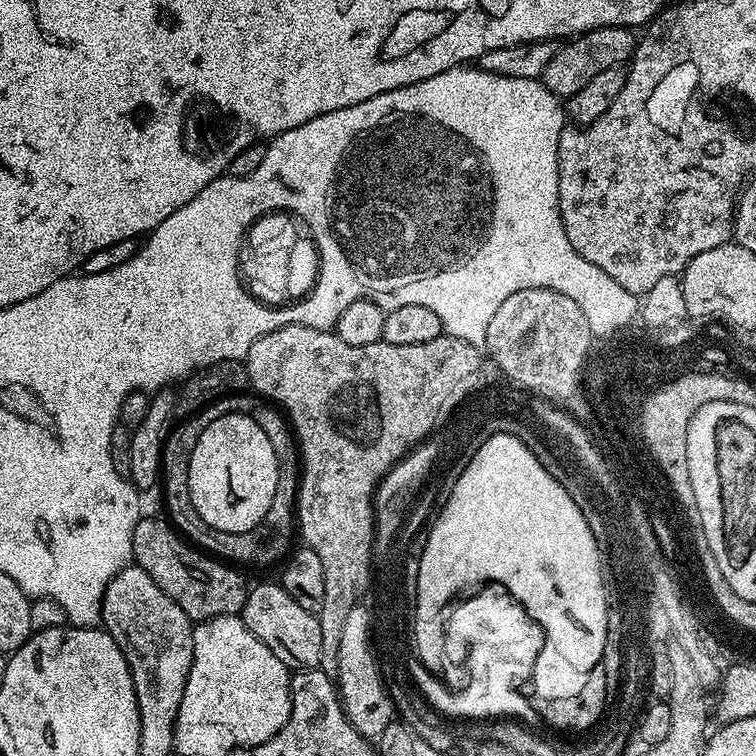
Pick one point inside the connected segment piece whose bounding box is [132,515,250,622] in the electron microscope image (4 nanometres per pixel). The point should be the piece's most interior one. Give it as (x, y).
(206, 587)

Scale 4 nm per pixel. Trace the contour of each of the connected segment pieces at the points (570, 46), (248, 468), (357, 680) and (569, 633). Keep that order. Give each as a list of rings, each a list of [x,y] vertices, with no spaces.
[[[606,26],[593,32],[585,32],[583,36],[569,39],[557,47],[554,58],[546,62],[542,83],[557,98],[567,98],[578,94],[578,90],[582,90],[582,86],[586,86],[586,82],[591,82],[601,70],[610,70],[610,66],[621,66],[631,61],[637,43],[637,37],[630,28]]]
[[[231,412],[209,420],[190,454],[188,485],[190,502],[206,526],[226,534],[254,530],[266,518],[266,510],[270,510],[280,486],[280,463],[266,430],[246,412]]]
[[[356,607],[350,610],[350,615],[346,617],[346,626],[342,626],[342,640],[338,642],[338,670],[334,680],[338,685],[344,713],[354,730],[358,730],[358,734],[363,736],[378,738],[386,730],[386,726],[394,723],[394,702],[389,696],[383,696],[380,682],[376,680],[376,664],[372,664],[367,642],[366,618],[363,610]]]
[[[499,432],[494,434],[470,458],[468,465],[462,470],[458,482],[453,486],[448,500],[444,503],[444,509],[432,523],[430,534],[426,538],[426,546],[422,550],[420,565],[418,566],[417,588],[416,588],[416,609],[415,614],[430,615],[436,612],[436,609],[446,607],[447,603],[454,598],[458,590],[466,589],[466,586],[476,584],[501,584],[506,586],[509,594],[516,599],[516,603],[524,608],[526,614],[540,627],[543,639],[550,646],[554,646],[565,658],[576,664],[578,669],[585,669],[587,672],[591,668],[597,667],[603,658],[603,648],[607,640],[607,588],[602,582],[602,562],[596,557],[595,538],[591,533],[587,519],[582,518],[582,512],[575,506],[573,498],[559,484],[555,478],[534,458],[534,454],[528,449],[517,436],[512,436],[508,432]]]

